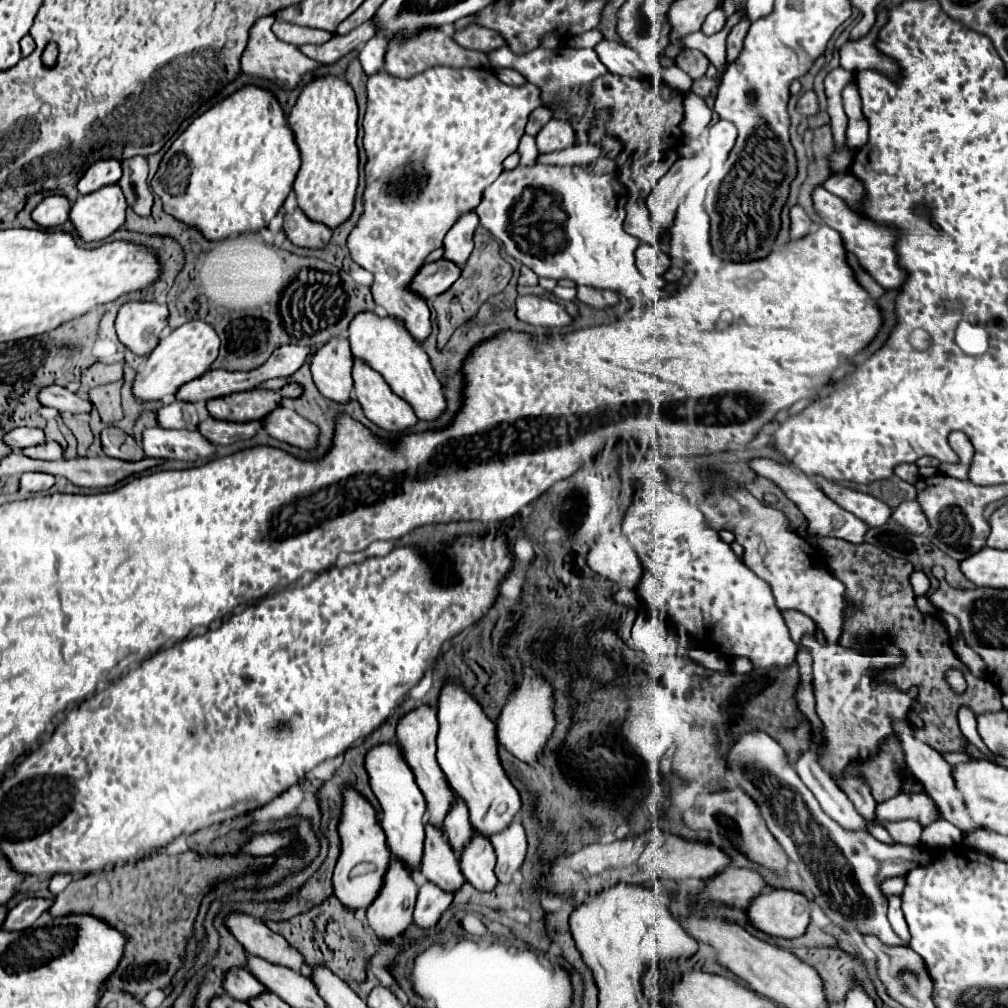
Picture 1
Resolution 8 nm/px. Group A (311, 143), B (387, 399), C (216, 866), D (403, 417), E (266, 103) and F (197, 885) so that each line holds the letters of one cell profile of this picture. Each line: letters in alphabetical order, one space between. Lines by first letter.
A
B D
C F
E

